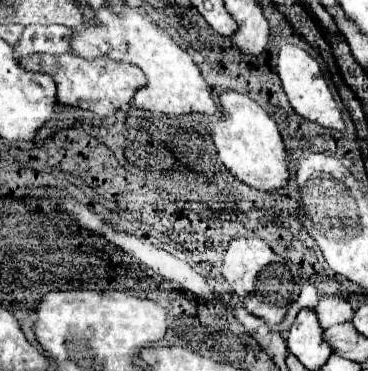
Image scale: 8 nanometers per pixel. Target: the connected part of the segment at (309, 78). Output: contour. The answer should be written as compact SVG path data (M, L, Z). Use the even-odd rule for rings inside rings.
M284 43L282 51L276 55L274 65L276 65L276 73L280 77L280 83L284 87L284 93L288 97L292 109L298 115L302 115L302 117L306 117L306 119L310 119L310 121L314 121L322 127L344 131L344 121L342 121L342 115L340 115L340 107L330 93L330 87L328 87L328 83L326 83L326 79L320 71L320 65L304 49L300 49L292 43Z

